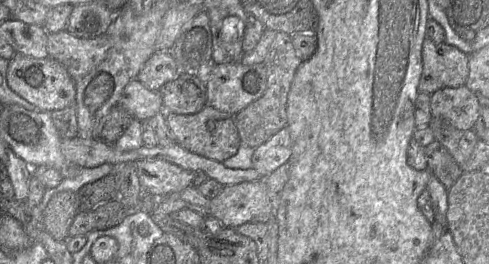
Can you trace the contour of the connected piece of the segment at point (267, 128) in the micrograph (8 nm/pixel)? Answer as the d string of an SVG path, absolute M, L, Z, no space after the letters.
M277 31L263 62L267 70L267 88L259 99L235 115L235 124L242 144L256 148L286 126L288 93L302 61L293 46L292 35Z

